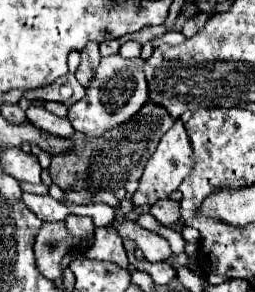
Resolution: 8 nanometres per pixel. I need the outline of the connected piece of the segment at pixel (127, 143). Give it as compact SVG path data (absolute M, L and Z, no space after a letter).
M149 100L131 120L123 122L117 128L107 130L99 138L89 138L85 134L73 132L67 138L67 142L73 144L73 150L51 156L51 166L49 166L51 180L61 190L75 190L75 192L81 192L81 190L99 192L99 190L123 188L125 182L141 178L143 168L153 156L153 152L157 150L161 136L173 124L175 124L175 118L163 106L155 106L155 102Z

